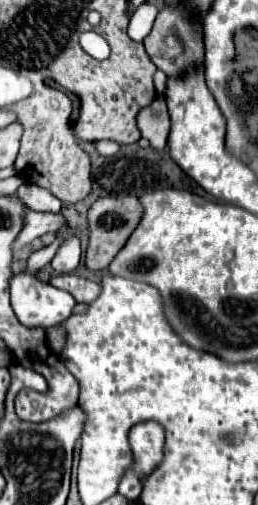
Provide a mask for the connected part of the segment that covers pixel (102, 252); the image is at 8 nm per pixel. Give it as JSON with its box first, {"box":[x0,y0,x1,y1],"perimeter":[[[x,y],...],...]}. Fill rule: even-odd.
{"box":[86,197,142,271],"perimeter":[[[100,197],[88,209],[88,249],[86,249],[86,269],[102,271],[116,257],[116,251],[124,247],[130,231],[136,229],[136,223],[142,219],[142,207],[138,199],[118,199],[118,197]]]}

